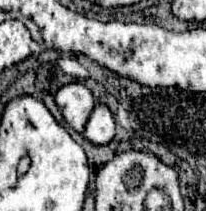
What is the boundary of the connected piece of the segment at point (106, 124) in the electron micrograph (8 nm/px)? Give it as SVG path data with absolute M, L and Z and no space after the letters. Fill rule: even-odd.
M95 105L83 137L93 145L107 145L115 137L115 119L105 105Z

